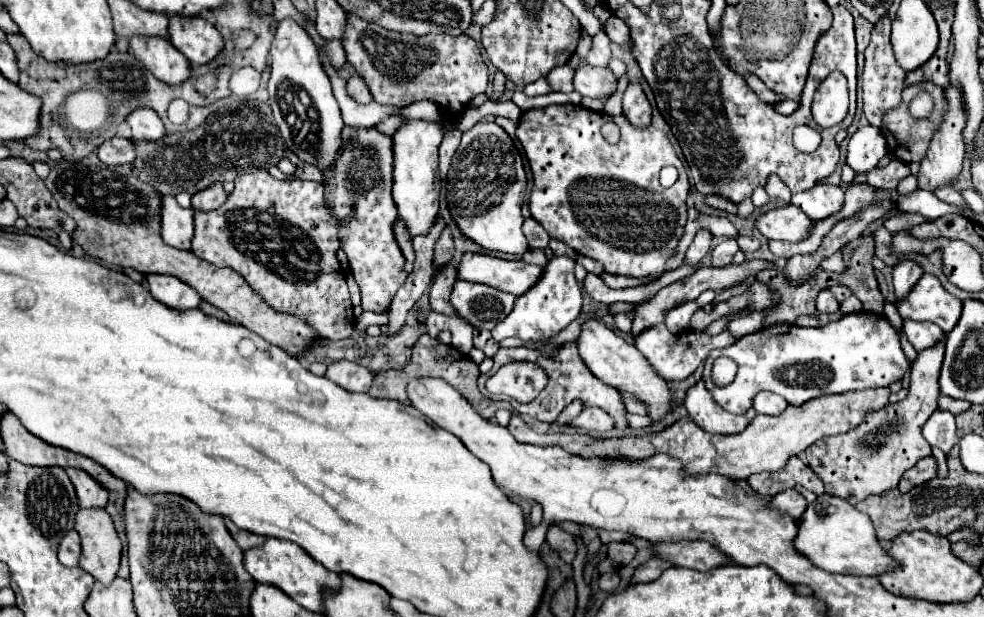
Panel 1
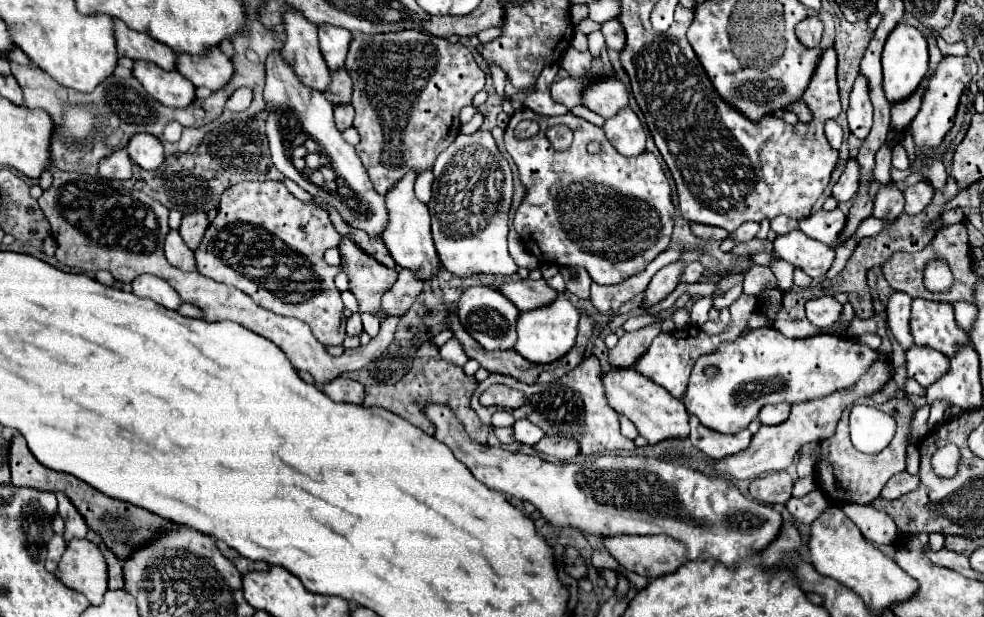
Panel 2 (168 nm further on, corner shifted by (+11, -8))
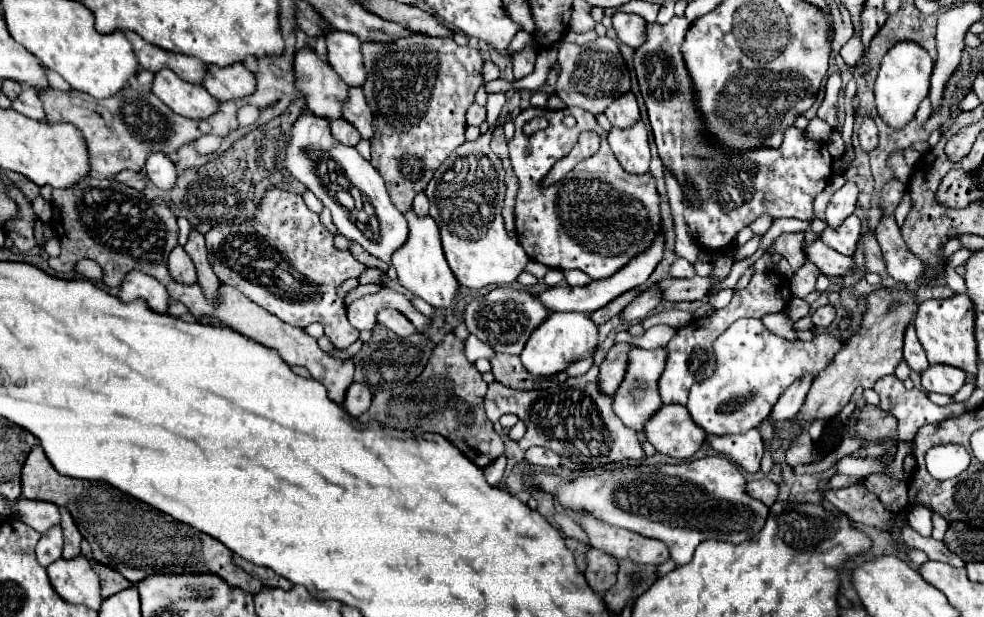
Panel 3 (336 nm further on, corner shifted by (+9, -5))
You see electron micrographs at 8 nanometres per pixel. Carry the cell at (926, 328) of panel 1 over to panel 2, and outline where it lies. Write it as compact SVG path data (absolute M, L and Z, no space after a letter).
M912 346L906 352L908 376L912 376L924 388L936 382L948 370L948 358L936 350L928 350L928 346Z

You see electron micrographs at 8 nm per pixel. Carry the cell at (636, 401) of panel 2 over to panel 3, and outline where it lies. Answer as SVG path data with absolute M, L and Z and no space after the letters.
M662 405L662 409L648 419L646 437L656 447L674 459L690 459L706 441L706 433L690 423L690 415L682 405Z

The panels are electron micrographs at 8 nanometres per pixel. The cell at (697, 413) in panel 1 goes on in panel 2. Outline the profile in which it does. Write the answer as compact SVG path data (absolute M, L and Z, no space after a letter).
M690 416L690 442L702 450L710 458L724 458L732 456L750 444L750 430L740 430L736 434L720 434L716 430L708 430L696 416Z

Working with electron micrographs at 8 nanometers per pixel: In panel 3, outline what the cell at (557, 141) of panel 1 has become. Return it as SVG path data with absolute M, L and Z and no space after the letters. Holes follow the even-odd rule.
M530 107L514 119L514 125L516 135L508 143L508 149L510 163L518 179L516 237L530 259L552 269L580 269L592 279L606 279L614 275L614 271L620 271L632 257L642 253L652 243L662 227L656 183L650 173L634 177L620 167L606 141L608 133L596 123L594 115L582 111L580 107L566 107L560 111ZM566 113L576 117L576 127L566 127L560 123ZM534 117L544 117L550 125L548 129L526 137L522 127ZM588 129L600 135L600 149L592 157L580 161L558 183L550 187L540 185L552 165L566 157L576 145L578 135ZM624 195L628 195L628 199ZM616 207L620 209L614 215Z

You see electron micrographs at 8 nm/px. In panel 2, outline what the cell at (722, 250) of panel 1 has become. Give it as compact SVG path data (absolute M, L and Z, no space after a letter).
M690 262L686 268L684 268L684 280L694 284L694 282L700 282L704 278L704 266L700 262Z

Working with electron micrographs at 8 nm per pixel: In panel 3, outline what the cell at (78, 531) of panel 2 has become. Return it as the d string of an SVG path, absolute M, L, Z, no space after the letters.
M62 507L60 509L60 527L64 531L64 553L62 557L64 559L74 559L80 555L80 541L82 541L82 535L80 531L76 529L70 513Z

